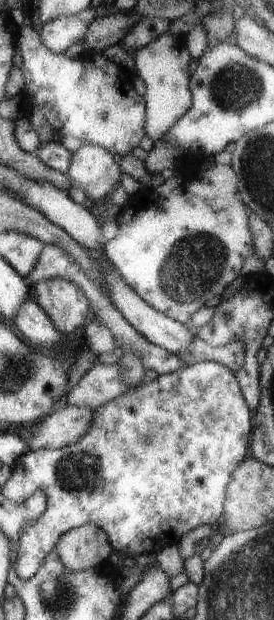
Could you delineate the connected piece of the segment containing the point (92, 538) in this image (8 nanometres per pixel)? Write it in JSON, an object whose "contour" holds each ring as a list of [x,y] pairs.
{"contour":[[[90,523],[68,529],[60,535],[54,548],[60,562],[70,570],[99,565],[113,551],[102,530]]]}

